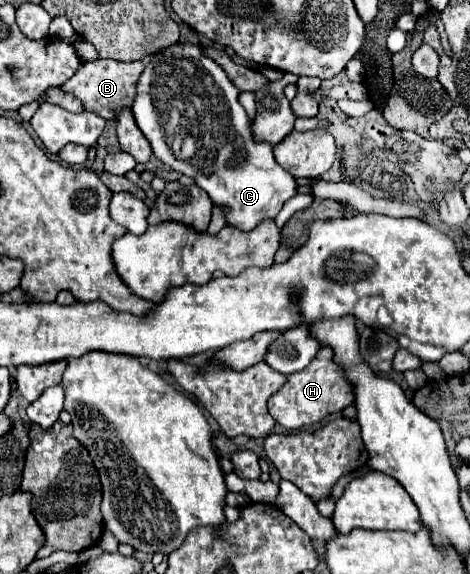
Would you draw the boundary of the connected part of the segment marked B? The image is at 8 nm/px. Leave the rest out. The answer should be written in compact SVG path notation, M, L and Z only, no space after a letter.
M152 55L144 57L140 61L134 61L134 63L120 63L120 61L112 61L112 59L96 59L96 61L82 65L76 71L76 75L70 81L66 81L60 89L64 93L78 97L84 103L86 111L92 111L92 113L96 113L104 119L116 119L122 113L122 109L132 107L132 101L134 101L136 89L138 89L138 79L140 79L144 67L150 61L152 61Z

